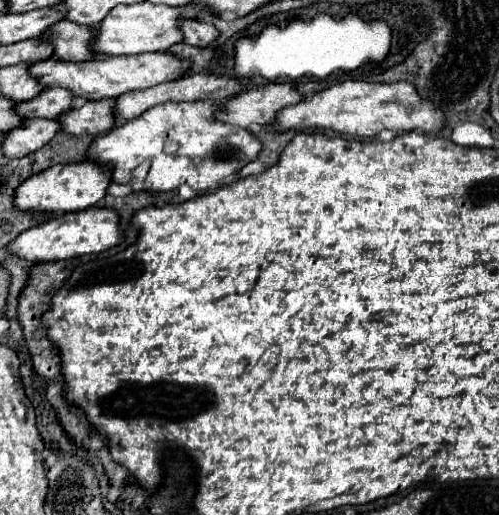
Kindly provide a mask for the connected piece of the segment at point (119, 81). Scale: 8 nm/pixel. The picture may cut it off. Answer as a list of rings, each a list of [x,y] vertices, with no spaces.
[[[141,53],[141,55],[121,55],[121,57],[93,57],[81,63],[49,59],[49,61],[31,63],[27,69],[29,75],[35,77],[45,87],[65,87],[71,89],[71,93],[77,97],[83,97],[87,101],[97,101],[103,97],[115,99],[135,89],[147,89],[157,83],[173,81],[181,77],[181,73],[187,71],[187,67],[189,67],[187,63],[169,53]]]

